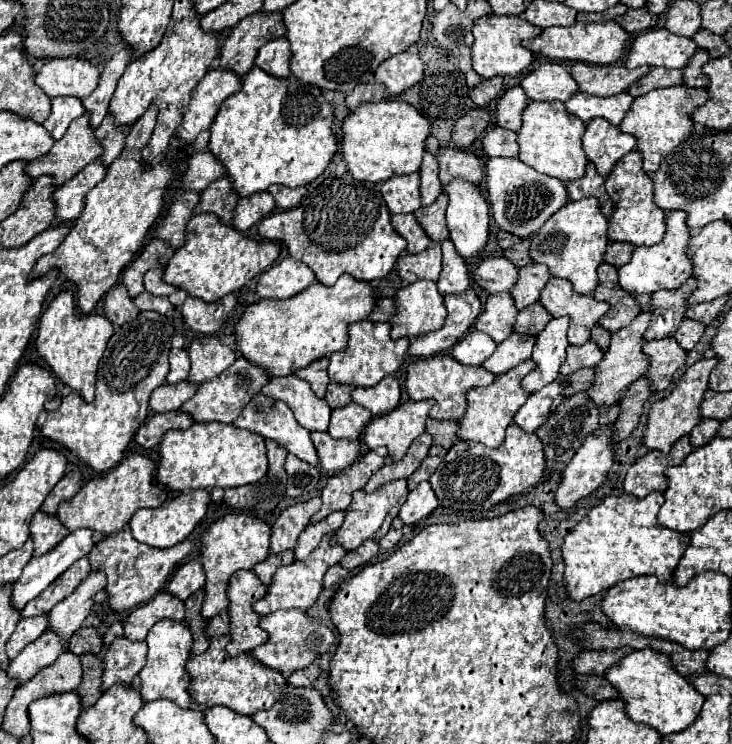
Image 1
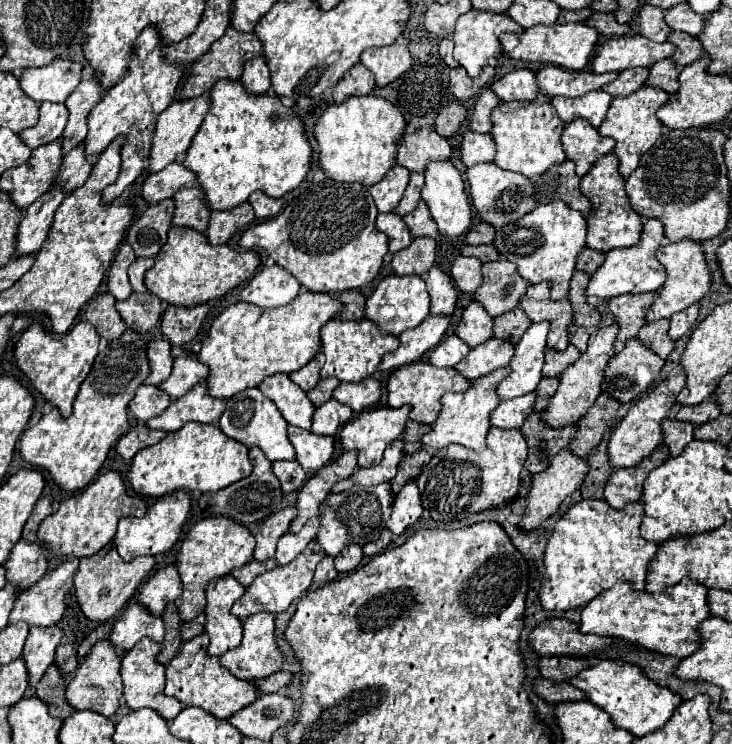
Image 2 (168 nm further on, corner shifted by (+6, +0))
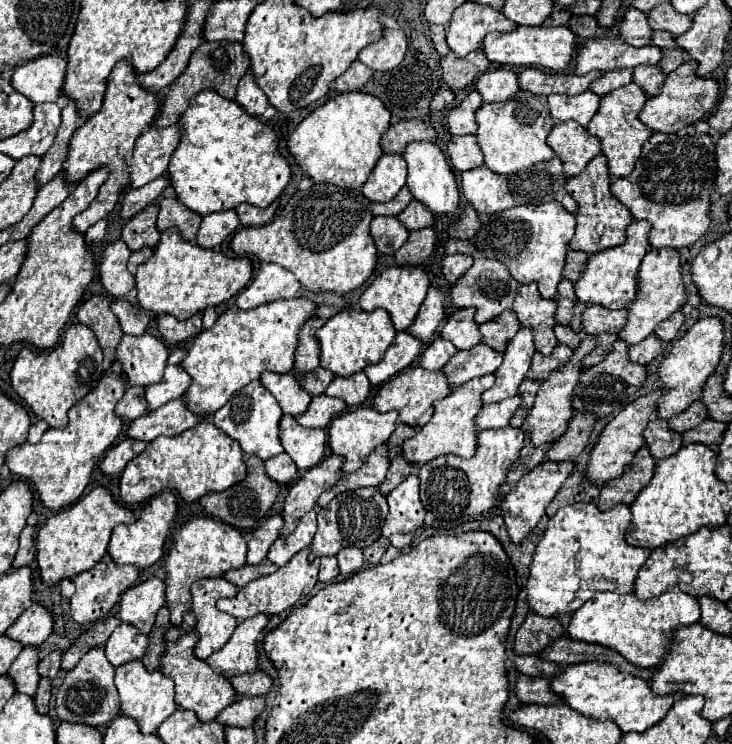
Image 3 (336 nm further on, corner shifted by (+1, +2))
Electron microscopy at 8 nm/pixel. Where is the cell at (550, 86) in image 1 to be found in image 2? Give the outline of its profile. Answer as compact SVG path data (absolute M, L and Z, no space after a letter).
M519 69L503 75L501 79L487 85L501 101L531 101L539 95L535 73Z

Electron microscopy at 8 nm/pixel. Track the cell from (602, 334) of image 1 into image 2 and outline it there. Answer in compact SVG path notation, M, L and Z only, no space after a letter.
M577 325L569 327L569 343L573 343L579 351L587 349L587 339L589 339L589 331L587 329L581 329Z

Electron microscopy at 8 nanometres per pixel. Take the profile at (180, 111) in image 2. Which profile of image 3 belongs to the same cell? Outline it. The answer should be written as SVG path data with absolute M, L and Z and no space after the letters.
M176 123L166 129L154 129L150 127L144 131L136 145L132 155L132 167L130 167L130 185L142 187L156 177L164 175L166 165L178 147L178 141L182 139L182 127Z

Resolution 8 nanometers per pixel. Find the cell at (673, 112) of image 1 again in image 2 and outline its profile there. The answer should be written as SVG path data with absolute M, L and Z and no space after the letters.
M643 85L639 91L633 91L631 95L625 95L625 97L613 97L613 103L609 105L609 111L607 111L603 123L597 127L597 131L603 137L615 139L613 153L619 159L619 173L623 177L627 177L629 173L633 173L637 169L641 155L645 151L649 151L649 147L653 147L653 143L661 137L663 125L659 123L659 119L655 119L655 111L657 111L657 107L661 107L661 103L667 103L667 101L669 101L669 93L657 91L649 85Z

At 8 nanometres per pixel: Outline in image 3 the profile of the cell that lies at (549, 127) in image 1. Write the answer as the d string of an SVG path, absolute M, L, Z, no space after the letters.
M520 91L516 99L512 97L506 103L486 103L482 105L482 109L478 109L478 145L484 153L484 165L490 167L494 173L512 175L522 169L530 169L536 163L550 161L554 157L550 145L546 145L546 137L554 127L554 121L542 99L544 97L538 97L534 93Z

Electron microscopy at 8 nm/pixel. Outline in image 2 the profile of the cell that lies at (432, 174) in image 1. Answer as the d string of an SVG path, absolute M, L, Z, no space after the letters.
M411 173L409 185L407 185L407 189L405 189L405 193L403 193L403 197L401 197L401 201L399 201L399 205L395 207L393 213L397 213L397 215L403 217L403 215L407 215L409 211L413 211L413 207L417 207L419 199L421 199L421 195L419 195L421 183L423 183L421 173Z

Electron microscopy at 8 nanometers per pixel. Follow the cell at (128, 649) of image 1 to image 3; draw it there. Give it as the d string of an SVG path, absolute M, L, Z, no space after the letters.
M104 647L90 649L80 663L68 671L58 693L56 693L56 713L62 721L86 723L86 725L108 725L114 717L120 715L120 697L114 685L114 667L106 659Z

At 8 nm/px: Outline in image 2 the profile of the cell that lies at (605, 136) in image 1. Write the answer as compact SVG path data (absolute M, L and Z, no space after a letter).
M575 119L565 125L561 145L567 159L575 163L575 173L583 177L601 155L611 153L615 141L599 135L597 129L589 127L589 123L585 123L583 119Z

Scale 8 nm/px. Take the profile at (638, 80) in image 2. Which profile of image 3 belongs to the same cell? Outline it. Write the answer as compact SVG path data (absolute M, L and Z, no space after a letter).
M616 69L616 71L608 71L604 73L598 81L594 81L590 85L590 91L598 93L598 95L606 95L614 89L620 89L624 85L630 85L632 83L632 69Z

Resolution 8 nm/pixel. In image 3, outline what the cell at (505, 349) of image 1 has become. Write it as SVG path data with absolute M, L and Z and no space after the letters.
M478 343L474 349L458 351L444 365L442 371L446 373L452 387L460 387L474 377L494 373L498 369L498 365L502 363L502 357L504 357L504 353L498 353L496 349L490 349L488 345Z

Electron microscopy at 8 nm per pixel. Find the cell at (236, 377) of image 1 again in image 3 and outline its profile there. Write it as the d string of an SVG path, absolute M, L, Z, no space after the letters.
M180 397L180 399L168 401L156 411L150 411L148 415L134 419L132 425L128 427L128 437L142 439L142 441L154 441L160 435L174 437L184 433L186 429L192 429L202 419L206 419L206 415L192 413L184 403L184 397Z

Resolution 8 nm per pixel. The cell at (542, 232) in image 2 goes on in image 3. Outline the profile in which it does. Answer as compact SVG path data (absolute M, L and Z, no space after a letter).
M550 201L542 205L518 205L496 215L482 215L480 219L482 229L472 239L480 255L502 261L522 285L536 281L542 297L554 299L558 283L562 281L562 269L566 267L566 253L574 237L576 217L562 209L562 205Z

